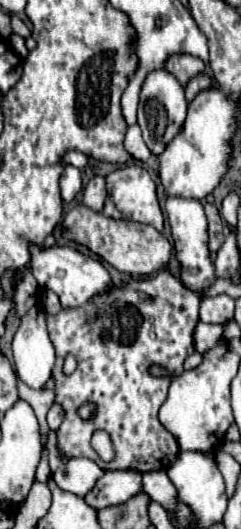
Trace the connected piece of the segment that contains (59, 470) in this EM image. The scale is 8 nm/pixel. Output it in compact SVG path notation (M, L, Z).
M46 433L46 449L48 449L48 463L50 463L50 479L68 493L74 493L78 497L84 497L98 477L102 477L102 469L90 461L90 459L70 459L66 465L60 463L58 451L56 451L56 433Z

